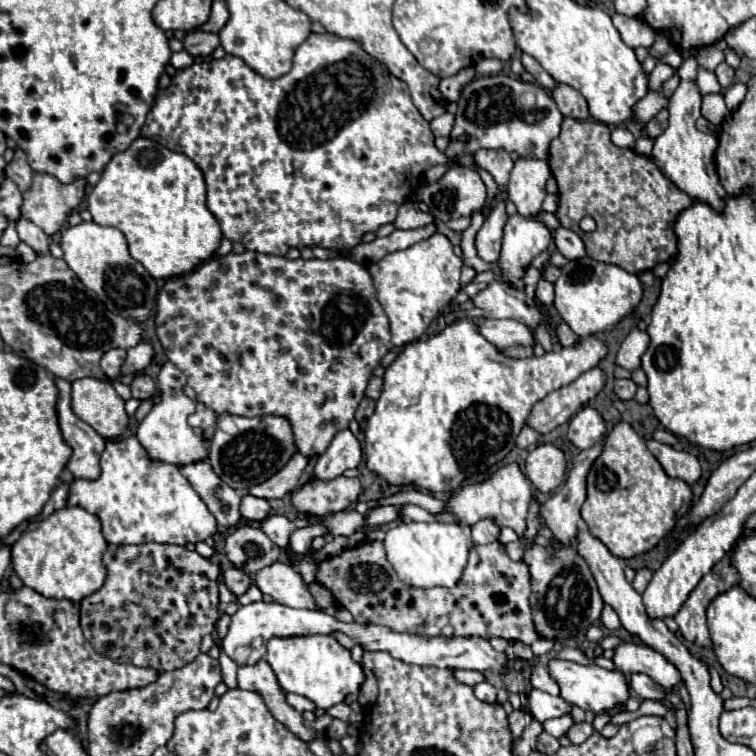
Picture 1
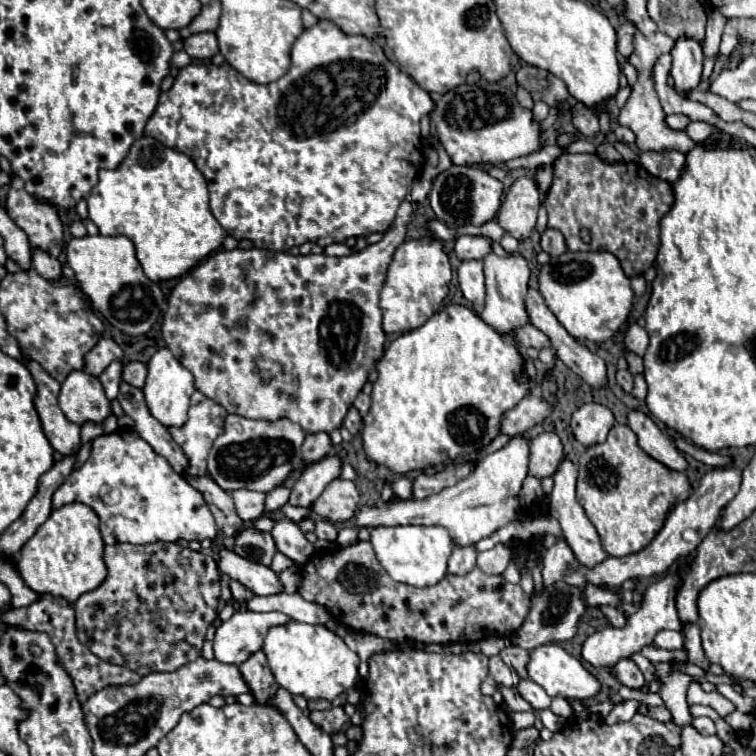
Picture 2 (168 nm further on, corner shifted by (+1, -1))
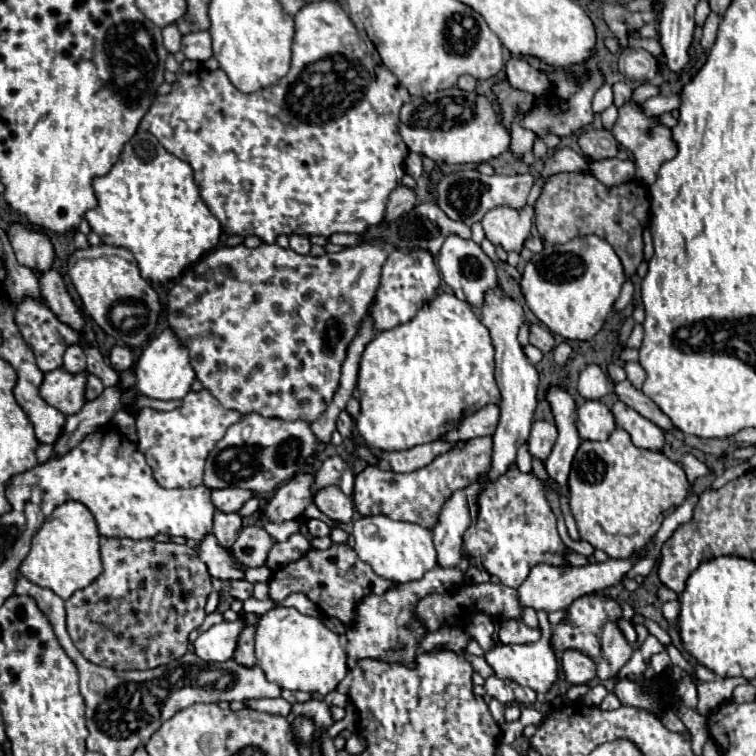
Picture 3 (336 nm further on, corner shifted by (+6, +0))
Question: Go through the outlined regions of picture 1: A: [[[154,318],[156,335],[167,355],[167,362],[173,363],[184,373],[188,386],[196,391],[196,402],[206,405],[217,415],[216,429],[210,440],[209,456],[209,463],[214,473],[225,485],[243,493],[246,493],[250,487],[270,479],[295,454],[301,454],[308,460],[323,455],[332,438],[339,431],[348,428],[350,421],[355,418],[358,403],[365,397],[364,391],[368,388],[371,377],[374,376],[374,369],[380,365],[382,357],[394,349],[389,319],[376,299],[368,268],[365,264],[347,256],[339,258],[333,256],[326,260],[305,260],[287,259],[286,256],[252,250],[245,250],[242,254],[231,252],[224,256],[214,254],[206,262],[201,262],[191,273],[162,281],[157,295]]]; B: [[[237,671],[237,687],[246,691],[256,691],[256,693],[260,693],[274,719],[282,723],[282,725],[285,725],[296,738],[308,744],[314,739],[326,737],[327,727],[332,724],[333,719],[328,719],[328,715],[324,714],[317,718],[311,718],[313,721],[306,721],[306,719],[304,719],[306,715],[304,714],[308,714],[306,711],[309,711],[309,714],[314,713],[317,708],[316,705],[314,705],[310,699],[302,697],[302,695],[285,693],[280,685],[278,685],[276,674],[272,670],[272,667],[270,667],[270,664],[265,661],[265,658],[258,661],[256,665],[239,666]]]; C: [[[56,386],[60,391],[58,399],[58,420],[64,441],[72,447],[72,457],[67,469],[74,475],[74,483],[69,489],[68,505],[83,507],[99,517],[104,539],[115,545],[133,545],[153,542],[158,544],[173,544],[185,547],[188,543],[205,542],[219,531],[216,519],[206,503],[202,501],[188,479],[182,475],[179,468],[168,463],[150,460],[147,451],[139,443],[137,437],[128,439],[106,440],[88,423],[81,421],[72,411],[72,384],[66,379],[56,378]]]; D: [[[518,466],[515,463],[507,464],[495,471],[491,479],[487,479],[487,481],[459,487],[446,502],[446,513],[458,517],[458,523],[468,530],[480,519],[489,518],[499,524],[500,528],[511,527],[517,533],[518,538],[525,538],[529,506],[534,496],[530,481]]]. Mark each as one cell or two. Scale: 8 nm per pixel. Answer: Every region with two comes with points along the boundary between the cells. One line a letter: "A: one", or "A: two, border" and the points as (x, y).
A: two, border (217, 416), (224, 413), (241, 416), (271, 413), (282, 415), (290, 425), (297, 453)
B: two, border (285, 693), (285, 700), (303, 714)
C: two, border (107, 440), (100, 456), (99, 477), (93, 480), (85, 478), (75, 479)
D: one

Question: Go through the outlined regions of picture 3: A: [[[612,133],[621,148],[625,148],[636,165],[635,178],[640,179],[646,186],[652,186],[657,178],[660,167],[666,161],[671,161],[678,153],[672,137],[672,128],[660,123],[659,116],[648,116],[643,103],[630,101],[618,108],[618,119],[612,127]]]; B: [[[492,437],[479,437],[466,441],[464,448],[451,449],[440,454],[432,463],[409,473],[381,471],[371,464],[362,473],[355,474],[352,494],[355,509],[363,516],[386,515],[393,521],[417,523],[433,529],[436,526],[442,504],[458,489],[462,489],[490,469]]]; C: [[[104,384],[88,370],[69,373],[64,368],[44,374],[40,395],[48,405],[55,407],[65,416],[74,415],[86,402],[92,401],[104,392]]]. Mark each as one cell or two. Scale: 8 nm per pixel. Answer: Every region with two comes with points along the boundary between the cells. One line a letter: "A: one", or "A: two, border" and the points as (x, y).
A: one
B: one
C: two, border (89, 374), (85, 383), (85, 398), (87, 401)

